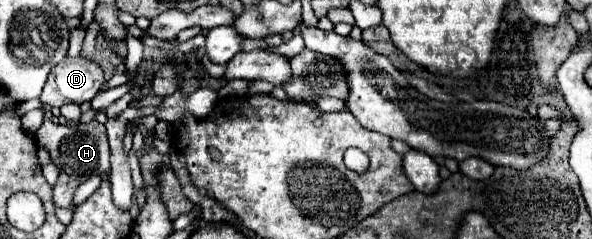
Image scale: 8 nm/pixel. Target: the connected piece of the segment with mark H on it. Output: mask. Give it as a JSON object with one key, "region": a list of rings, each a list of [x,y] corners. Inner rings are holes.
{"region":[[[49,120],[43,122],[43,126],[35,132],[35,142],[51,154],[53,164],[59,168],[59,180],[53,188],[53,202],[55,206],[63,208],[73,208],[73,194],[79,184],[89,180],[93,174],[105,176],[109,172],[109,144],[107,144],[107,134],[105,126],[99,124],[97,120],[91,120],[87,124],[79,124],[77,130],[67,130],[67,136],[63,140],[65,146],[49,146]]]}

